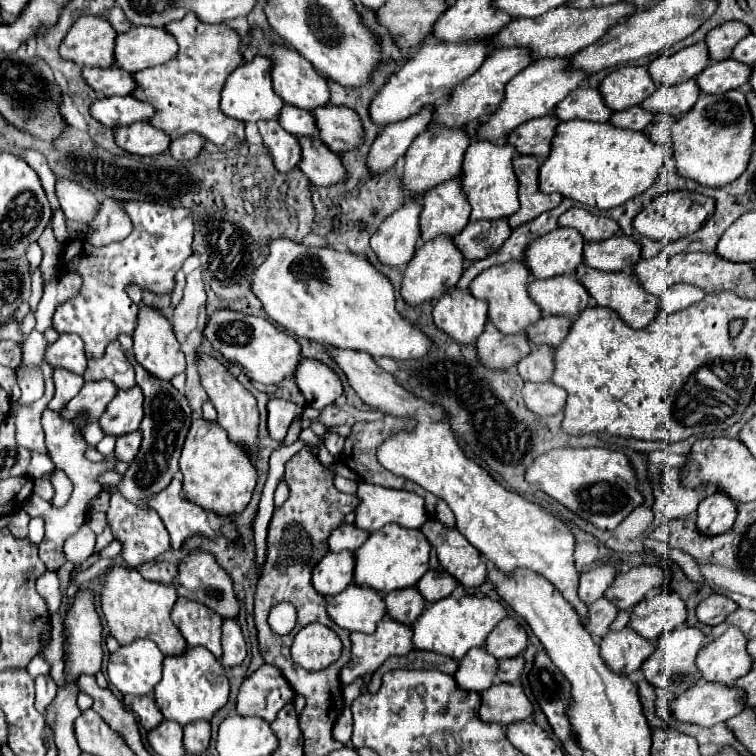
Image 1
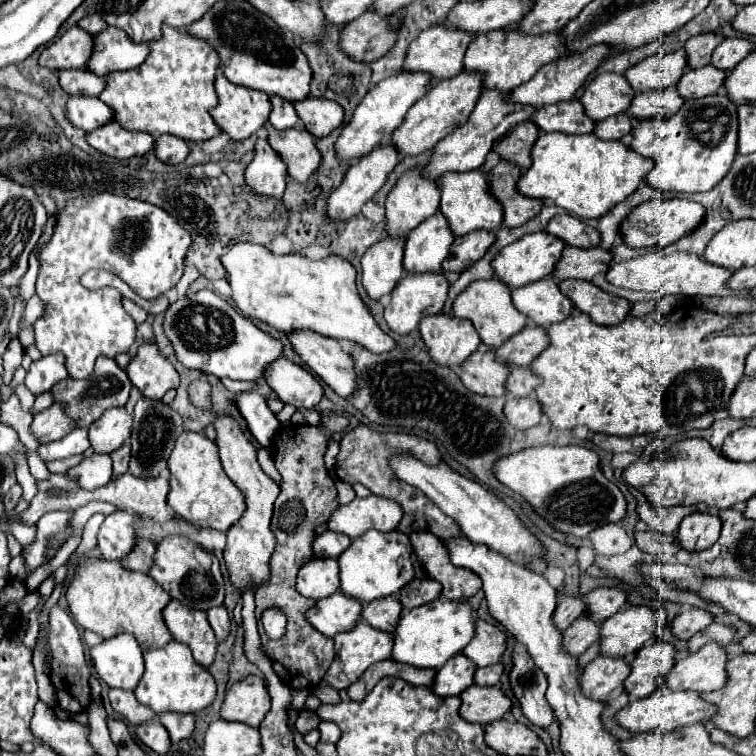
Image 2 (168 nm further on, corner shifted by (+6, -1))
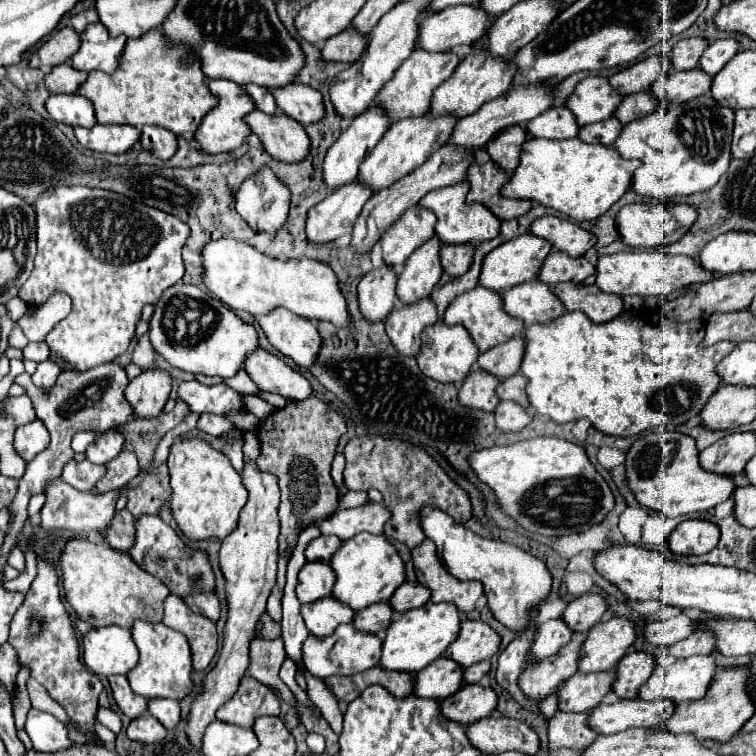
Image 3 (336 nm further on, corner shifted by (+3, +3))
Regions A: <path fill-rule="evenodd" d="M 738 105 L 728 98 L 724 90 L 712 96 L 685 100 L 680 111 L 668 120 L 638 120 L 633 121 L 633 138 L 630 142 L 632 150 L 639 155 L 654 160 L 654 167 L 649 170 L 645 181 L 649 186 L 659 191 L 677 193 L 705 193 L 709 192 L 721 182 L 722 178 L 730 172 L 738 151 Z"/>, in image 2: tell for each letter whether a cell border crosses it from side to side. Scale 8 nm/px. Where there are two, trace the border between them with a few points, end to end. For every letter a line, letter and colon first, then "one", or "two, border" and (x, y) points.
A: one

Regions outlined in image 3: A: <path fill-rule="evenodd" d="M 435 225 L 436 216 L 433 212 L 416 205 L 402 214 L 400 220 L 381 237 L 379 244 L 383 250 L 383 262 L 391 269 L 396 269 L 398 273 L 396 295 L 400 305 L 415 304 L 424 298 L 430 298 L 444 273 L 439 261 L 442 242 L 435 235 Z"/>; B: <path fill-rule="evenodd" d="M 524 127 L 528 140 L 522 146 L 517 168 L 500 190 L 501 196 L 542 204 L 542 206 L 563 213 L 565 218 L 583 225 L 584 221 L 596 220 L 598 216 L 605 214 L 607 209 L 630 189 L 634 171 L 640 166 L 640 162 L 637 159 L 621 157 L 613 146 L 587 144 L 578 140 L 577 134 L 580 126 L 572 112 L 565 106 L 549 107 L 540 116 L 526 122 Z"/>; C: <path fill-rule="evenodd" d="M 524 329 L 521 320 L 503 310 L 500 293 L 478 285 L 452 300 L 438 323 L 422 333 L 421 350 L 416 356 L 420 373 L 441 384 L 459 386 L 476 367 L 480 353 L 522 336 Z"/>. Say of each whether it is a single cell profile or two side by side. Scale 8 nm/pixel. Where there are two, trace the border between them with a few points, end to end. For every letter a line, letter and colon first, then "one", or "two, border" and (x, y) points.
A: two, border (435, 235), (427, 239), (397, 270)
B: two, border (528, 137), (545, 137), (548, 139), (576, 137)
C: two, border (440, 320), (448, 325), (458, 323), (468, 333), (479, 353)

